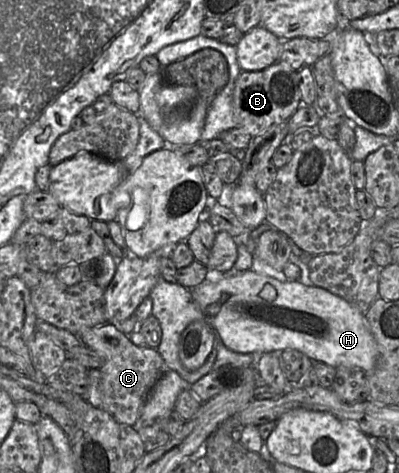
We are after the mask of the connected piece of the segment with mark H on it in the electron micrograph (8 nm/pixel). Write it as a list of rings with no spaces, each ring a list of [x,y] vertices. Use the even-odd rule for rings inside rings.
[[[303,267],[300,279],[286,281],[253,270],[237,271],[233,268],[227,272],[208,272],[206,279],[191,289],[191,294],[204,320],[217,331],[222,342],[232,351],[269,353],[294,349],[307,355],[313,362],[320,361],[335,368],[358,368],[364,372],[375,365],[377,346],[364,314],[343,298],[314,286],[306,278],[306,267]]]

